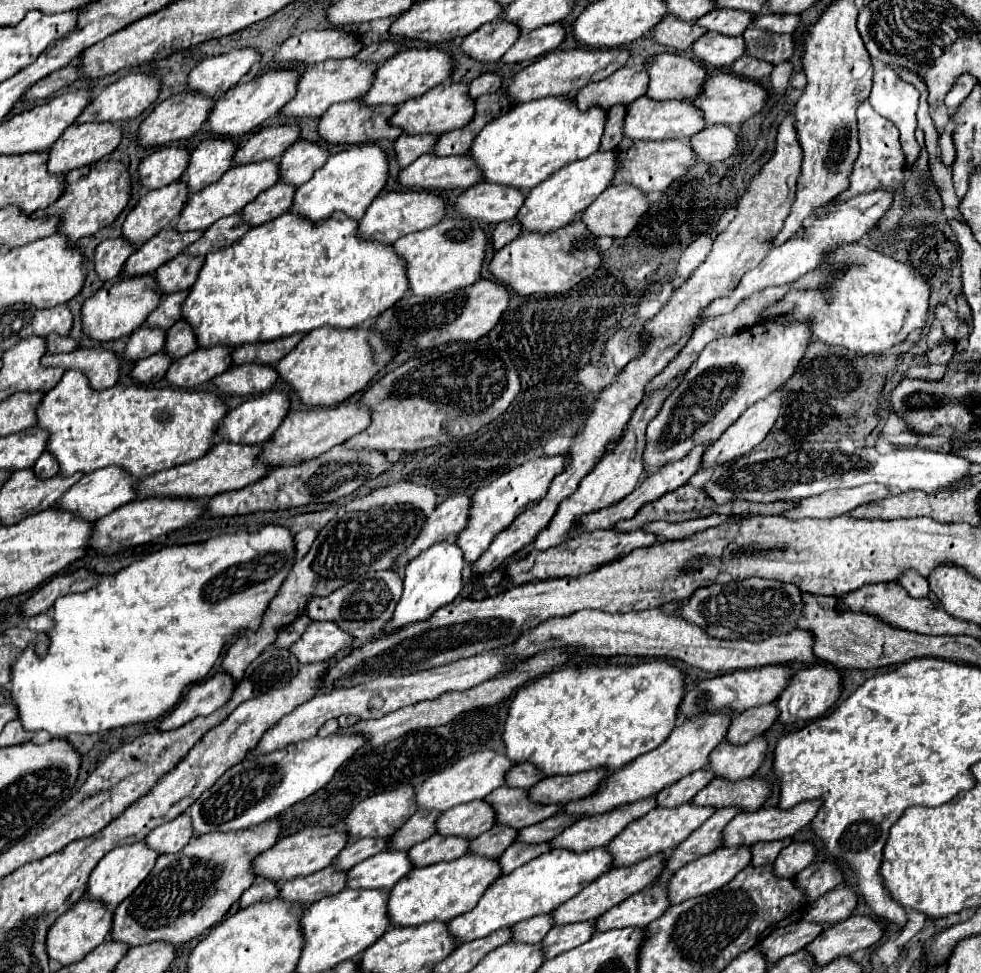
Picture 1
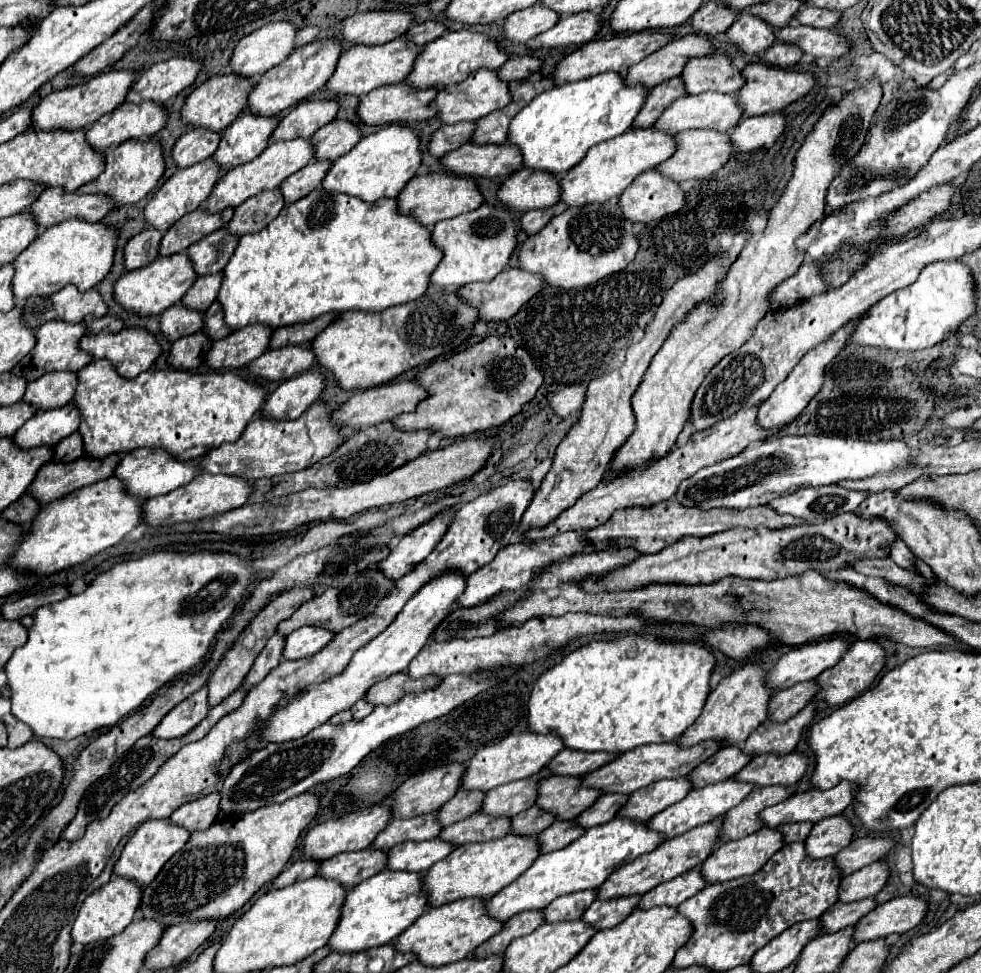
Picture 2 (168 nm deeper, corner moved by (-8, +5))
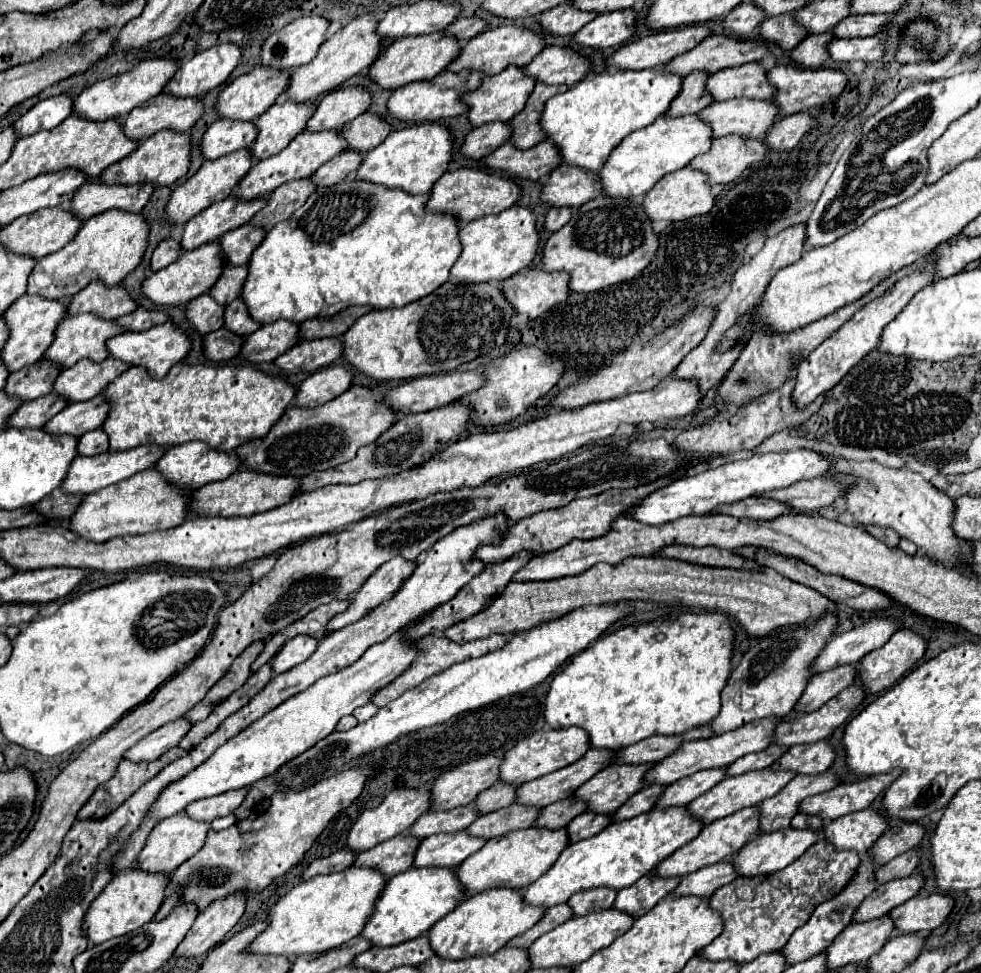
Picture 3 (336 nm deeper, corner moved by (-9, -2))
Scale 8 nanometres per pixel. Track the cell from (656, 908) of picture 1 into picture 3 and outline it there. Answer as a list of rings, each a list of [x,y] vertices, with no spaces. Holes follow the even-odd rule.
[[[719,861],[715,865],[707,865],[695,873],[689,873],[681,879],[679,887],[673,891],[675,895],[699,895],[711,897],[719,887],[735,881],[739,875],[731,861]]]

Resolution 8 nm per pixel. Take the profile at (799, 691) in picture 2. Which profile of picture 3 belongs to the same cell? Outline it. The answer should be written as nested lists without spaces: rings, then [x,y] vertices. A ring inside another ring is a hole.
[[[839,665],[839,667],[833,667],[829,671],[817,673],[809,681],[807,691],[801,695],[799,703],[795,705],[795,711],[797,713],[817,711],[829,699],[837,697],[843,689],[853,685],[855,679],[857,679],[857,667],[855,665]]]

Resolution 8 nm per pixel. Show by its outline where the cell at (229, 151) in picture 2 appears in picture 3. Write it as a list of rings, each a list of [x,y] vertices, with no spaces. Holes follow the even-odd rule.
[[[289,99],[275,103],[259,119],[255,119],[259,135],[251,145],[251,155],[255,159],[267,159],[285,149],[301,131],[305,131],[313,113],[313,103],[295,103]]]

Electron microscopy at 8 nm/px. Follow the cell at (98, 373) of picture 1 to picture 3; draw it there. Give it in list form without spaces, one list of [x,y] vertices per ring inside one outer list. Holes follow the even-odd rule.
[[[167,321],[163,325],[155,325],[147,331],[139,331],[139,333],[127,331],[127,333],[115,335],[113,339],[107,341],[107,349],[109,349],[111,357],[121,359],[121,361],[131,363],[131,365],[145,367],[151,377],[163,379],[175,363],[179,363],[181,359],[187,357],[187,353],[191,351],[191,337],[183,329],[179,329],[175,323]]]

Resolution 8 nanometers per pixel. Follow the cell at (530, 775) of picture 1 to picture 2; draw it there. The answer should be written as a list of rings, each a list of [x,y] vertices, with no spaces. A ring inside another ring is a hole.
[[[562,750],[546,764],[546,770],[550,770],[552,776],[582,776],[610,760],[614,760],[614,756],[602,756],[602,752],[598,754],[598,752]]]

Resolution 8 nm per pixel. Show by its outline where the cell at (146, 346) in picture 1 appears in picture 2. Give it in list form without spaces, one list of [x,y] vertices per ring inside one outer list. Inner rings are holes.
[[[174,304],[172,308],[164,310],[164,314],[160,316],[160,332],[170,342],[196,334],[200,330],[202,330],[202,314],[188,310],[182,304]]]

